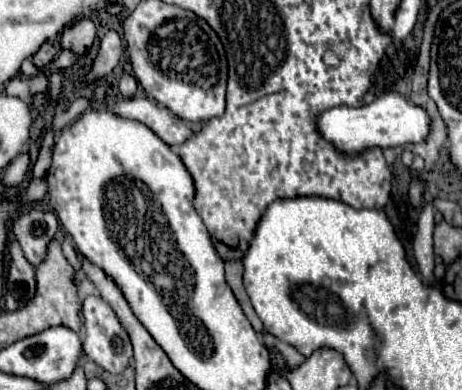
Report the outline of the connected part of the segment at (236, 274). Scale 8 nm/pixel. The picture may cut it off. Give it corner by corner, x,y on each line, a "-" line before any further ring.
228,260
226,262
226,282
232,288
232,292
234,292
236,300
238,300
238,304
240,304
240,308
244,310
246,318
252,324
252,328
254,330
264,330
264,326
262,326
260,318
254,314
254,308
250,306
248,294
246,294
244,286
242,286
242,262
240,260

